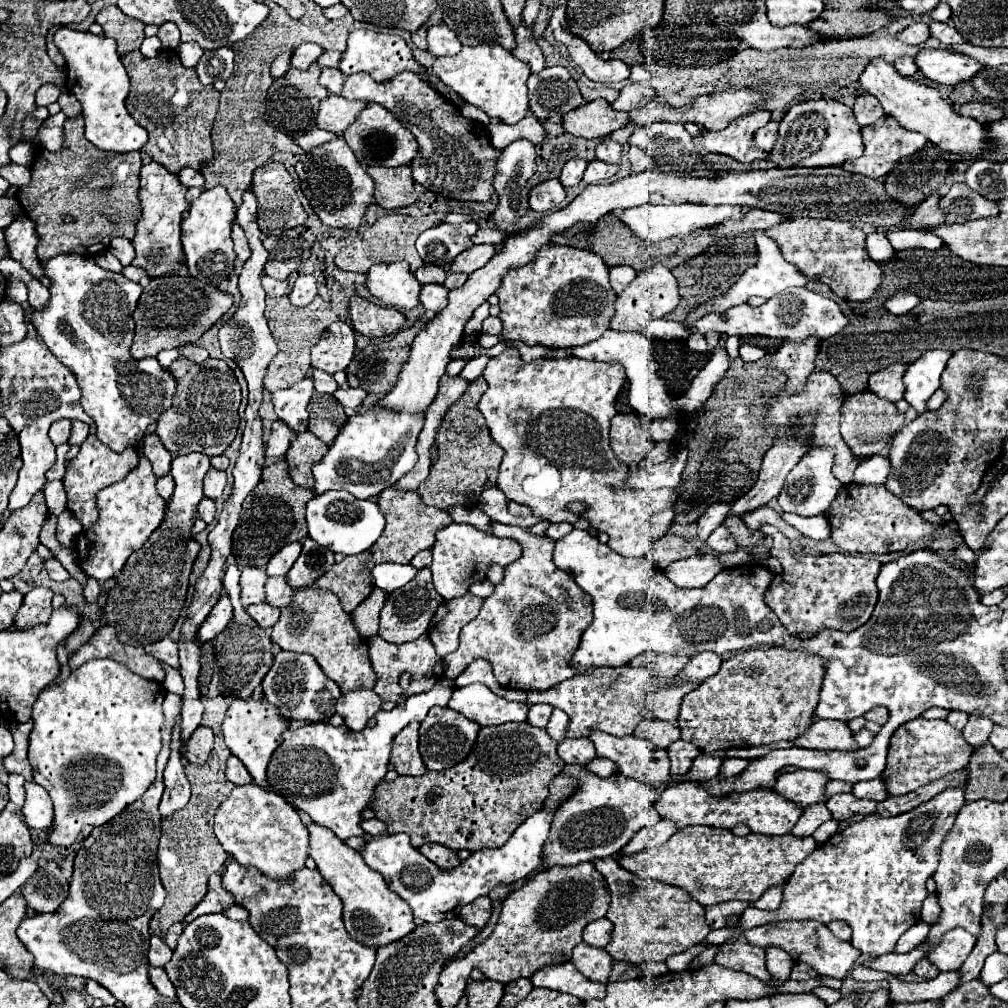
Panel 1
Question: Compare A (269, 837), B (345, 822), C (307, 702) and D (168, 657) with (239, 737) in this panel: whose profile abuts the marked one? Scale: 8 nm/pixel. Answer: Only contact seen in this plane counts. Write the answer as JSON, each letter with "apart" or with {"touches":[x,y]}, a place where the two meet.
{"A":{"touches":[260,785]},"B":{"touches":[272,754]},"C":{"touches":[276,707]},"D":"apart"}

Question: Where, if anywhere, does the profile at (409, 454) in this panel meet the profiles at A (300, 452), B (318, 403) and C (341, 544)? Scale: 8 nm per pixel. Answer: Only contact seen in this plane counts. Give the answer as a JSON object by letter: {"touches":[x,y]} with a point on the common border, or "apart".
{"A":{"touches":[314,464]},"B":{"touches":[338,432]},"C":{"touches":[346,491]}}

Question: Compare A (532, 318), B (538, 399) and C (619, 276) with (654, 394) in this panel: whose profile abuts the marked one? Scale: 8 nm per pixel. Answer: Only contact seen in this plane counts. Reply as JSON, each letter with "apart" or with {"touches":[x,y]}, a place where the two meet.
{"A":{"touches":[558,347]},"B":{"touches":[567,357]},"C":"apart"}

